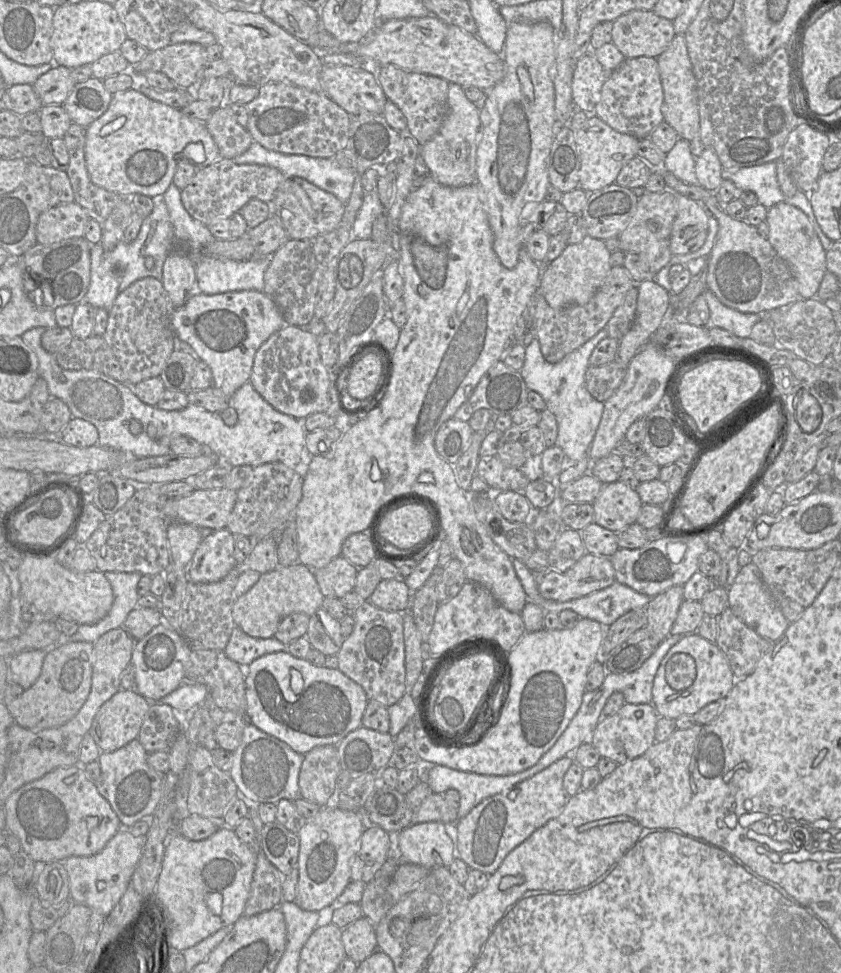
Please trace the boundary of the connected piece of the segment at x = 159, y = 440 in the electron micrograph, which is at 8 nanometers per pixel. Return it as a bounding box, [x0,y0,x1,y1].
[20,327,306,469]

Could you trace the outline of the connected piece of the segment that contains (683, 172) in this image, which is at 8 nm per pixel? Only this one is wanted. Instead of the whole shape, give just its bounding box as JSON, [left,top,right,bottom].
[662,138,698,185]

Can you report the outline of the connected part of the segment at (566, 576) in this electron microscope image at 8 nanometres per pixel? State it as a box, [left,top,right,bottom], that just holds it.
[538,553,615,602]

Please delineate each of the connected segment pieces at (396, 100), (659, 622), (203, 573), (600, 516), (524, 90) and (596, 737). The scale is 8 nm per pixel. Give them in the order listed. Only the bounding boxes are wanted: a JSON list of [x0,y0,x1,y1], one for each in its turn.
[[377,64,449,145],[646,586,684,641],[186,528,237,583],[592,481,644,532],[476,21,558,269],[590,703,659,765]]

